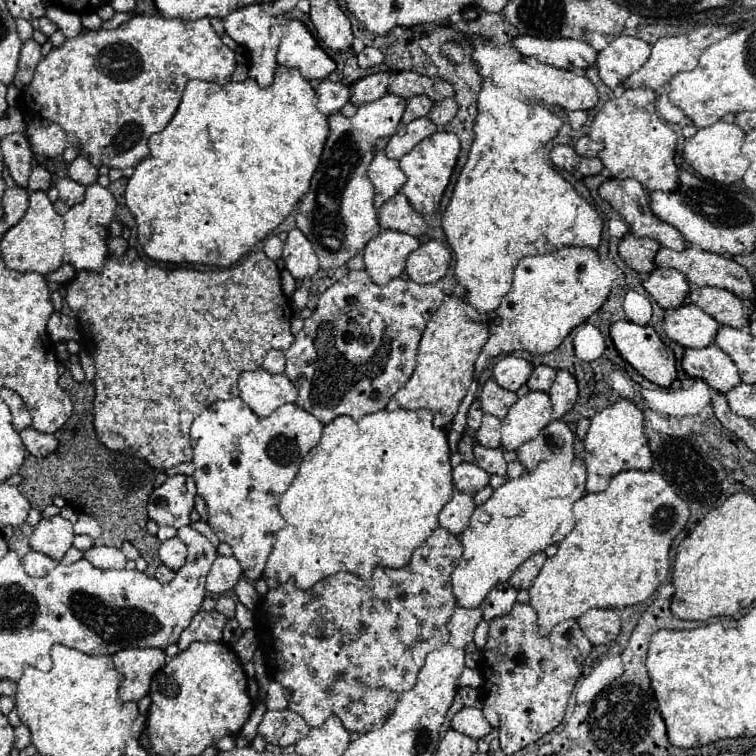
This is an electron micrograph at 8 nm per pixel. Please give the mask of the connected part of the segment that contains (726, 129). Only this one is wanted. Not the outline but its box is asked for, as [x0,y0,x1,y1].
[683,122,749,184]

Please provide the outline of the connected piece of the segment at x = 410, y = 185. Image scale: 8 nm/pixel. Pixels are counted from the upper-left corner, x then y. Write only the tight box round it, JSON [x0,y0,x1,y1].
[399,130,461,215]

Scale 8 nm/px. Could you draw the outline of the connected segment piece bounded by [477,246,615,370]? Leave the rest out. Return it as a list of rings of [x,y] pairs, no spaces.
[[[569,246],[569,248],[553,250],[549,254],[521,258],[519,264],[515,266],[513,288],[509,290],[509,294],[503,296],[501,306],[487,314],[491,336],[477,358],[477,370],[483,370],[483,362],[487,364],[489,358],[499,356],[499,354],[509,354],[513,350],[527,350],[531,354],[553,352],[555,348],[559,348],[559,344],[565,340],[565,336],[569,336],[569,332],[575,326],[583,324],[595,310],[603,306],[603,302],[607,300],[611,292],[613,282],[615,282],[615,274],[603,266],[597,250],[593,248]]]

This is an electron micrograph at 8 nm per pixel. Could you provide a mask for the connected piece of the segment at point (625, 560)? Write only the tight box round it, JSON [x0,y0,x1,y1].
[529,470,689,636]

